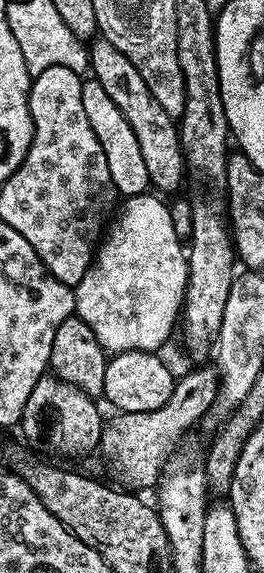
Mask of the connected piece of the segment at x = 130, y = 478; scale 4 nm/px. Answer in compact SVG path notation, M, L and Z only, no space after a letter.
M195 367L192 373L180 376L175 382L173 395L169 395L167 402L159 409L144 413L119 411L112 421L110 418L104 424L99 449L111 464L112 471L124 481L124 486L135 491L143 491L139 489L147 489L150 485L151 488L158 486L167 453L174 451L179 440L201 417L206 418L210 414L211 405L219 394L219 374L214 368L203 368L207 367Z

